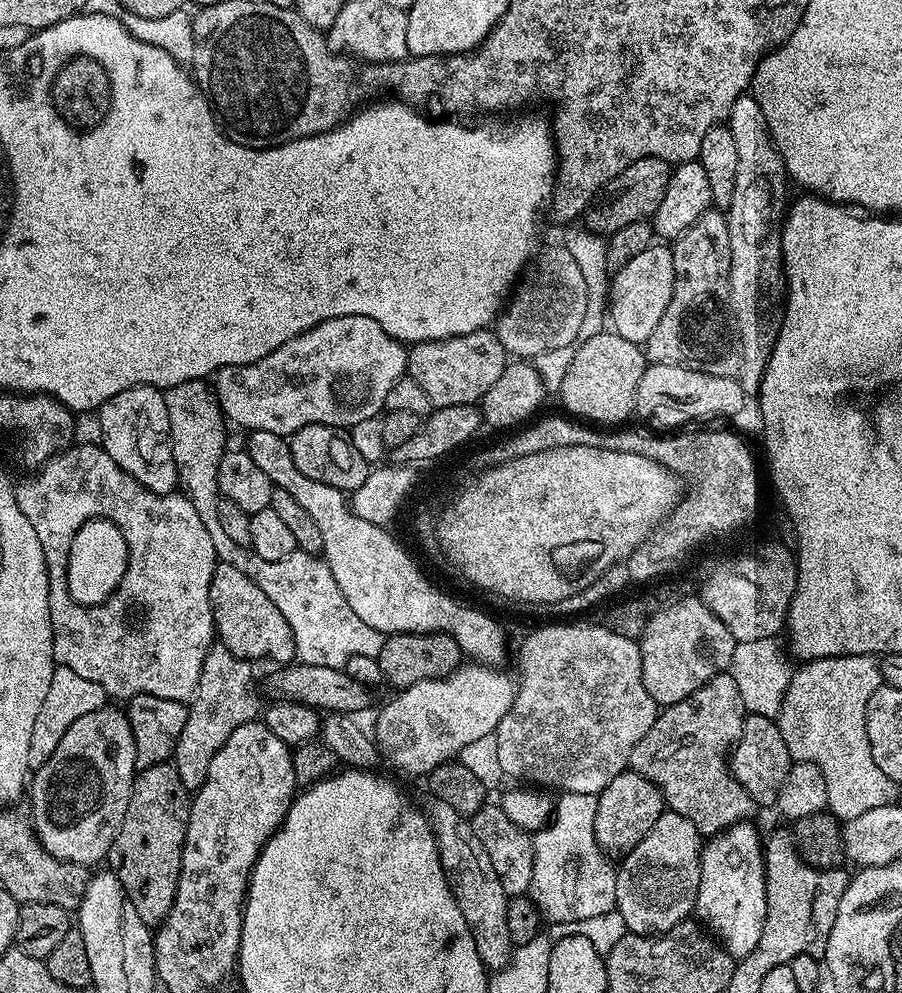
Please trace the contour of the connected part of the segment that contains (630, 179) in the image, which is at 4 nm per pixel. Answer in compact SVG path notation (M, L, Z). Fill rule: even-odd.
M642 158L634 162L634 166L626 166L618 178L607 184L598 199L584 213L583 223L592 232L611 234L622 230L622 226L630 226L630 222L648 220L662 206L662 198L666 194L666 186L670 186L673 165L662 158Z

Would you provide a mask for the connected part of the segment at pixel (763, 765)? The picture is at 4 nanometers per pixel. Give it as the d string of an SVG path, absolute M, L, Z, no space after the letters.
M745 715L740 737L732 745L730 753L730 771L732 777L750 794L758 806L775 805L786 774L794 761L786 748L785 739L779 733L777 721L771 716Z

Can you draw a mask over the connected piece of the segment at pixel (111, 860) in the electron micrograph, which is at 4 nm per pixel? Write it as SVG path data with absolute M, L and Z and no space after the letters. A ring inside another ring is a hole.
M175 763L155 764L137 771L132 797L106 864L122 882L122 890L126 890L134 910L138 910L138 918L150 926L159 926L170 914L170 906L174 906L189 811L190 789L182 786Z

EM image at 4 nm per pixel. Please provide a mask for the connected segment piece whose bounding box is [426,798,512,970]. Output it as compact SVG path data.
M435 798L429 801L426 815L432 823L432 832L436 835L442 870L466 920L466 926L470 929L478 956L482 958L485 968L502 968L511 956L512 949L508 924L509 897L502 888L502 882L498 882L498 874L494 874L494 866L490 866L486 850L482 850L482 842L478 842L478 834L474 834L471 819L446 806L446 802Z

